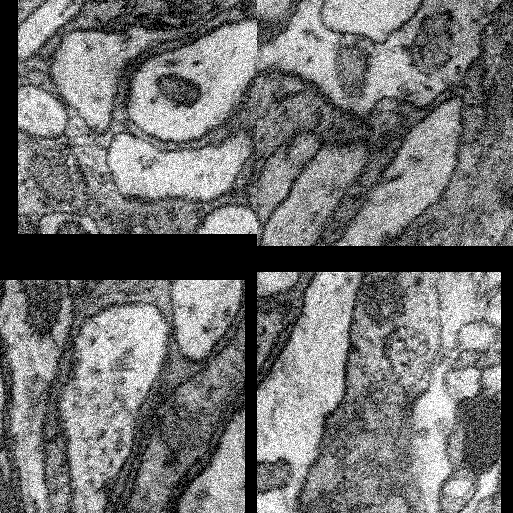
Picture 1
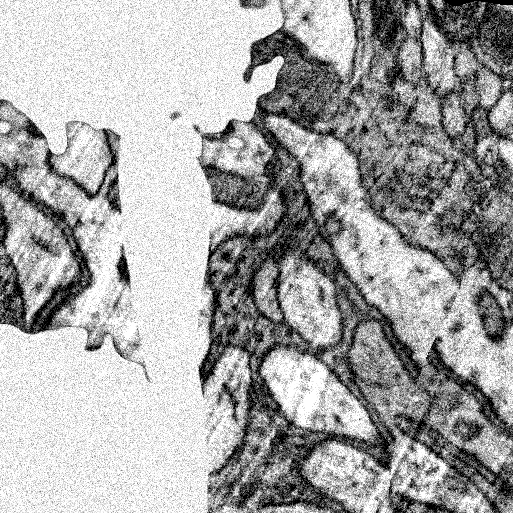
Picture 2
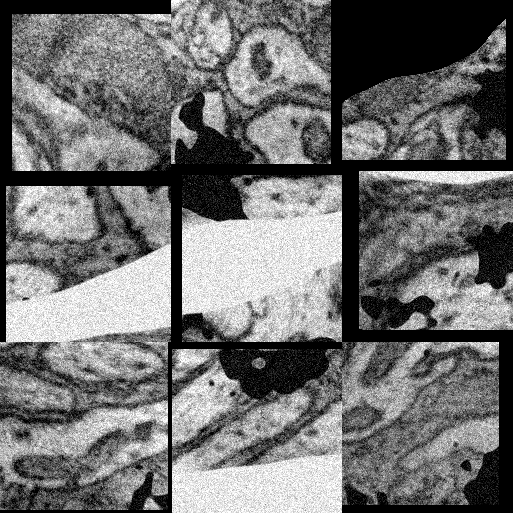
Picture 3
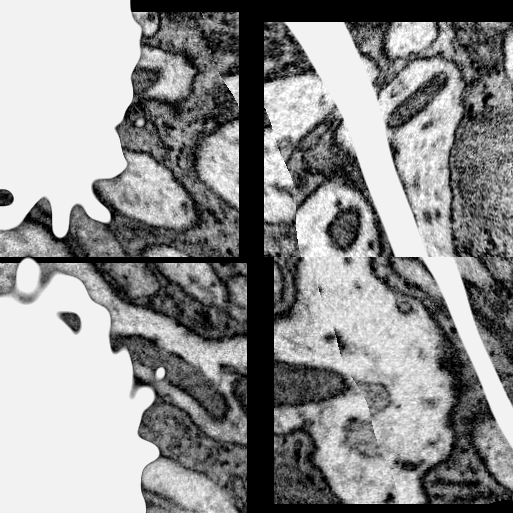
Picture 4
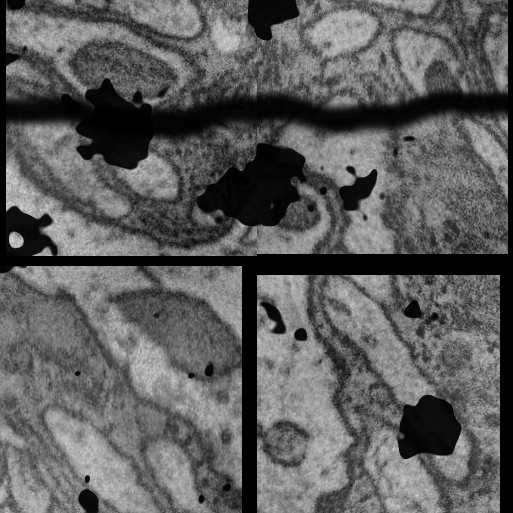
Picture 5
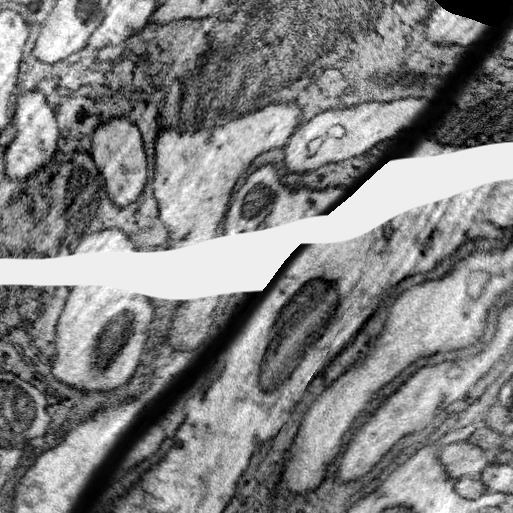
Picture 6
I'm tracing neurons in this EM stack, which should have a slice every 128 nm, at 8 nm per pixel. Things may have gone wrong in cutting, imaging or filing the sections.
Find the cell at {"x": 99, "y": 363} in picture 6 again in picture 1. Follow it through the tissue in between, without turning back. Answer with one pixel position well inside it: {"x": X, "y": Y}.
{"x": 138, "y": 168}

